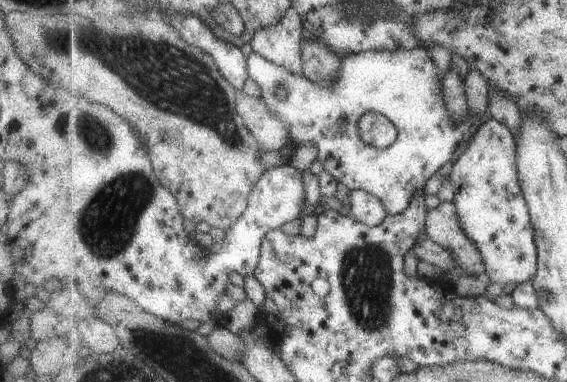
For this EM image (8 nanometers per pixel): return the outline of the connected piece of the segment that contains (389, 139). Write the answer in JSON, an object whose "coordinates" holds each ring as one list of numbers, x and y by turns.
{"coordinates":[[368,112,360,120,360,130,362,138,380,149,393,148,398,143,400,130,394,120,380,112]]}

